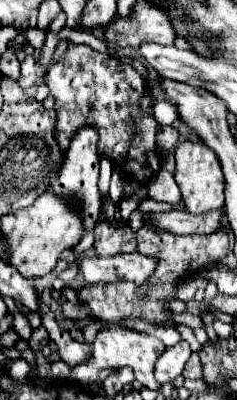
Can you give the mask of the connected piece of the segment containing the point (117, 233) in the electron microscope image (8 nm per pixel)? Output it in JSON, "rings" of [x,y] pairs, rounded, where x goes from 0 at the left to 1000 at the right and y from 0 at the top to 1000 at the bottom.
{"rings":[[[451,490],[451,505],[430,508],[435,538],[426,538],[397,568],[401,605],[392,625],[401,640],[473,640],[519,630],[570,630],[578,595],[570,580],[536,565],[511,570],[468,553],[485,520],[468,510],[468,495]]]}

